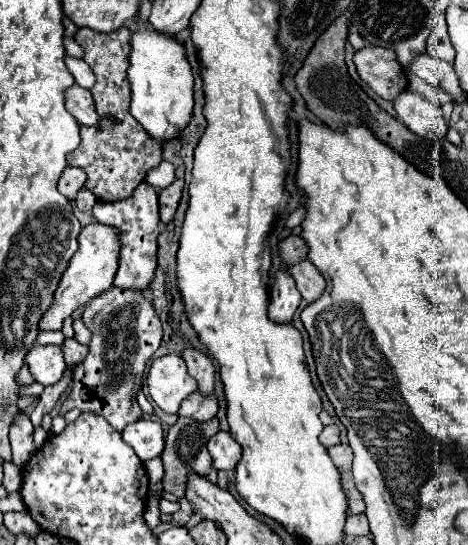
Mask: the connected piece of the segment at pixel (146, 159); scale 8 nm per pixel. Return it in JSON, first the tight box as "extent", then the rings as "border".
{"extent":[66,27,162,201],"border":[[[82,27],[76,33],[76,41],[84,49],[84,61],[92,67],[96,75],[96,85],[92,97],[96,101],[96,111],[100,123],[96,127],[82,125],[82,143],[72,151],[66,161],[86,171],[86,189],[90,189],[98,201],[120,201],[132,195],[132,191],[144,181],[146,173],[160,165],[162,143],[150,139],[144,127],[130,115],[130,81],[128,81],[128,57],[130,57],[130,37],[132,31],[122,27],[114,33],[98,33],[94,29]]]}

